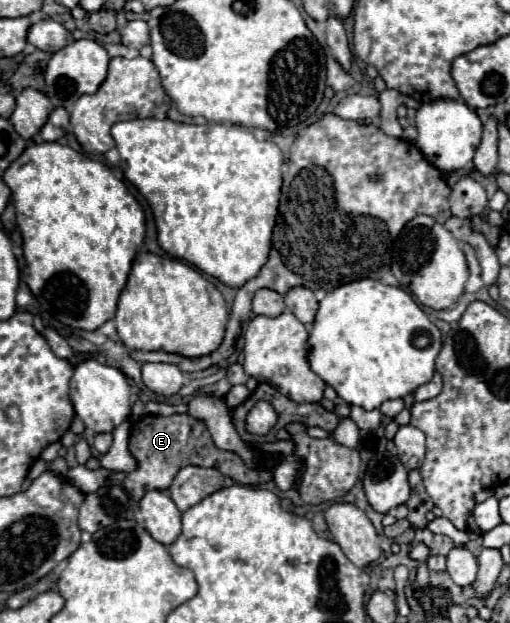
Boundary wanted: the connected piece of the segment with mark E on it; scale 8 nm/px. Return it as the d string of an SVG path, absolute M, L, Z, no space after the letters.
M173 414L173 416L143 416L133 424L131 436L129 436L129 452L137 460L137 470L129 472L123 486L129 492L129 496L139 502L145 492L149 490L165 490L171 486L175 474L187 466L187 464L197 464L197 466L215 466L221 470L225 476L233 478L239 484L247 486L257 486L261 482L271 480L271 470L261 470L261 468L247 468L243 460L233 454L233 452L223 452L213 446L211 436L205 424L201 420L191 418L189 414Z

